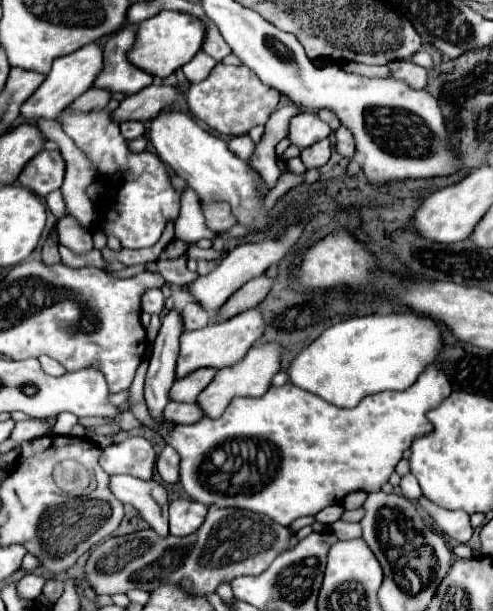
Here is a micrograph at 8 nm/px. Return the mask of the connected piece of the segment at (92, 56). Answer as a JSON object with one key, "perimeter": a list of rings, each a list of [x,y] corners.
{"perimeter":[[[95,43],[85,45],[81,49],[77,49],[75,53],[69,53],[65,57],[57,57],[53,61],[53,67],[49,71],[49,75],[45,77],[45,81],[37,87],[37,91],[21,105],[19,109],[19,117],[23,117],[29,123],[35,123],[37,119],[45,117],[45,119],[57,119],[61,115],[61,111],[73,101],[77,99],[81,93],[85,93],[93,79],[97,77],[97,73],[103,67],[103,57],[101,57],[101,47],[97,47]]]}

